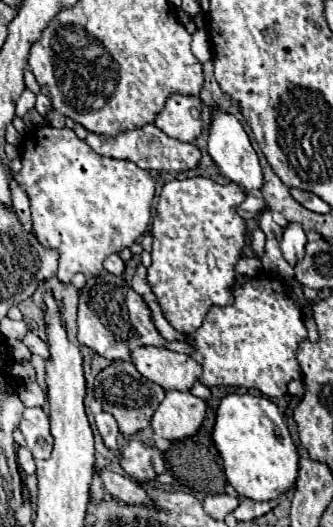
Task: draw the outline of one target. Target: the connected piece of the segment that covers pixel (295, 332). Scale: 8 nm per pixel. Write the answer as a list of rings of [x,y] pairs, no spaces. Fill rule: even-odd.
[[[260,274],[258,278],[252,278],[250,282],[242,284],[240,290],[234,290],[234,302],[230,306],[214,306],[208,312],[204,324],[192,334],[192,344],[196,348],[192,358],[204,368],[200,382],[206,386],[242,386],[260,390],[270,398],[278,398],[286,394],[286,384],[290,380],[300,378],[296,350],[298,344],[306,338],[308,334],[302,322],[302,314],[294,300],[286,298],[284,284],[270,274]]]

